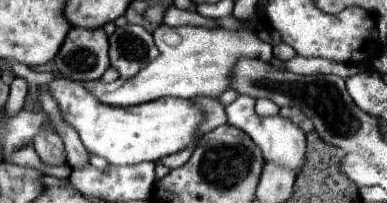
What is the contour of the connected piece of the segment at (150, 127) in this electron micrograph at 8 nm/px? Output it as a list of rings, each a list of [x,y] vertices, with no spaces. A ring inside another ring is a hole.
[[[67,77],[53,79],[47,89],[57,101],[65,123],[79,133],[87,151],[107,159],[111,165],[135,165],[173,155],[193,141],[193,135],[203,119],[203,113],[187,99],[165,97],[133,107],[113,107],[97,101],[83,83]]]

